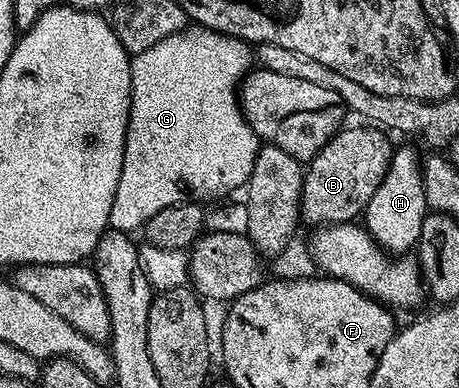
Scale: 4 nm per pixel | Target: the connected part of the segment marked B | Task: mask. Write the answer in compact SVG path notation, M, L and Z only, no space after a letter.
M359 124L363 126L351 126L340 128L334 136L329 139L317 152L317 156L306 163L303 176L303 195L299 201L301 207L301 218L307 222L311 228L321 226L336 226L342 222L355 222L364 213L369 200L373 199L373 194L381 185L381 180L385 179L385 174L389 171L390 160L393 151L393 143L387 138L380 127L370 124Z

